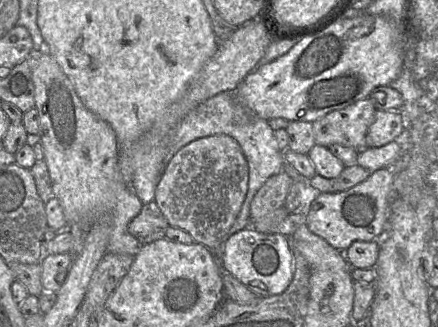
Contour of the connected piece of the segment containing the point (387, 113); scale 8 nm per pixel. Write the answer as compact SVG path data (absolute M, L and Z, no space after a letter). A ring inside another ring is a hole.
M376 109L366 135L368 147L380 147L404 136L405 118L399 110Z

